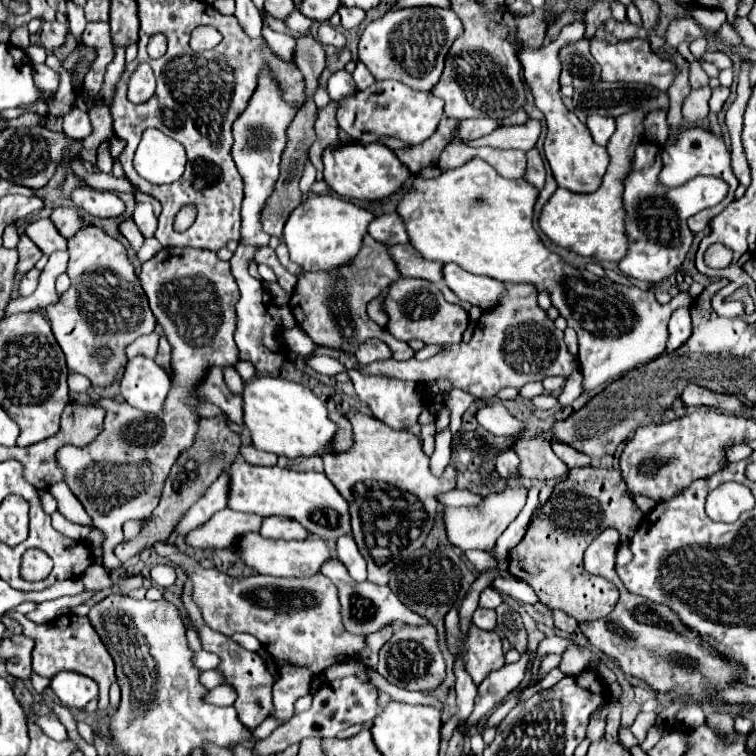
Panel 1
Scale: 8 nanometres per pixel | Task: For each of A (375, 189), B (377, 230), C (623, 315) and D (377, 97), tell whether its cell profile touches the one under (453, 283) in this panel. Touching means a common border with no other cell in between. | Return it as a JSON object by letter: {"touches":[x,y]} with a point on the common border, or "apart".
{"A":"apart","B":"apart","C":{"touches":[473,273]},"D":"apart"}

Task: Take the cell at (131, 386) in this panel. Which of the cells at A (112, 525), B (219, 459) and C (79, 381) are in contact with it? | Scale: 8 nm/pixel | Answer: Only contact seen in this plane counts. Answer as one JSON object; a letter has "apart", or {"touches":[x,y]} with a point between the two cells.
{"A":{"touches":[147,412]},"B":"apart","C":"apart"}

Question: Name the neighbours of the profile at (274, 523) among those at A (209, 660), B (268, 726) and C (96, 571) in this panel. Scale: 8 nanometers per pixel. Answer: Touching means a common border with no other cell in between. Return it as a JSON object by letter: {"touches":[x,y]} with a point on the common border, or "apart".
{"A":"apart","B":"apart","C":"apart"}

